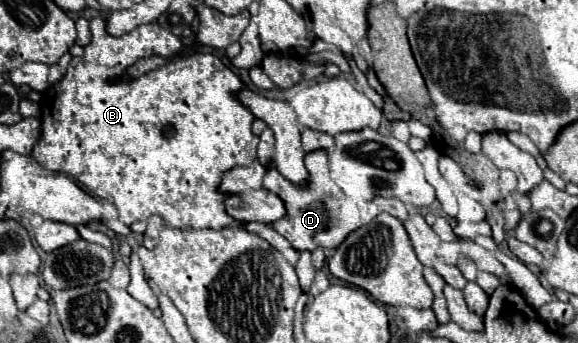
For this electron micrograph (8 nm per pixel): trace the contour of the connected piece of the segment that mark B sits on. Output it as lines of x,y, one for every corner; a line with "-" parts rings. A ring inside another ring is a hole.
93,18
89,22
89,28
91,28
91,42
85,46
85,54
81,58
73,58
69,62
69,68
63,76
63,80
55,82
53,86
49,86
43,94
41,94
41,100
39,100
39,110
41,110
41,138
37,140
35,148
33,148
33,158
49,168
49,170
55,170
55,172
65,172
69,176
73,176
75,180
79,180
81,184
85,184
95,196
103,198
103,200
109,200
111,204
115,204
117,212
119,212
119,220
127,226
131,226
133,222
137,220
147,220
151,214
157,214
165,220
165,224
173,226
173,228
225,228
225,226
235,226
239,224
237,220
233,220
229,214
225,214
225,194
219,192
219,184
221,184
221,176
233,168
233,166
249,166
255,158
257,158
257,142
259,138
251,132
251,122
253,122
253,114
249,112
247,106
243,106
237,98
237,90
241,87
245,87
244,83
239,80
237,74
233,74
215,54
203,54
203,52
195,52
187,58
181,58
179,52
183,48
181,44
181,38
171,34
169,30
161,28
157,22
149,22
149,24
143,24
143,26
137,26
135,30
127,32
127,34
121,34
121,36
111,36
105,32
105,20
103,18
-
151,54
157,54
157,56
165,56
169,62
153,72
147,72
145,76
137,78
137,80
131,80
131,82
125,82
125,84
113,84
113,78
117,78
127,66
131,66
137,58
143,58
143,56
151,56

